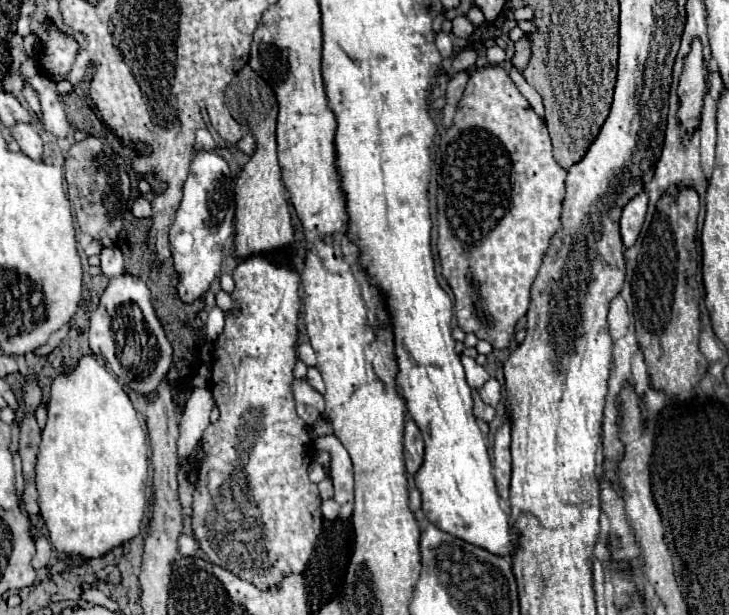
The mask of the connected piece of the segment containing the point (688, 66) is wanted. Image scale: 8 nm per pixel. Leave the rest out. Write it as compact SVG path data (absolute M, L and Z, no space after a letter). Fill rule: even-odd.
M692 39L692 49L684 59L682 75L678 81L678 121L690 137L700 125L700 113L704 107L704 95L708 93L708 71L704 67L702 43Z

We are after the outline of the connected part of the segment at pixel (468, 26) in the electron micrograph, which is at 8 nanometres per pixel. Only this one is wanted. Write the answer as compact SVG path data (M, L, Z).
M456 17L456 19L452 21L452 25L454 25L452 33L454 33L456 37L470 39L470 37L474 35L474 25L472 25L472 23L470 23L466 17Z

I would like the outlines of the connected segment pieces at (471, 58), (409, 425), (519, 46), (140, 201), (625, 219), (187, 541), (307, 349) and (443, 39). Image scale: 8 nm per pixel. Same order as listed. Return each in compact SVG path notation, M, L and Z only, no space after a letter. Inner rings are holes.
M466 47L462 53L458 53L452 61L452 67L448 69L448 77L452 79L456 73L464 71L464 69L470 69L472 65L476 63L476 51L472 47Z
M412 419L406 421L406 433L404 433L404 457L406 457L406 469L410 475L416 475L422 467L424 459L424 441L422 435Z
M522 37L516 45L514 45L514 57L512 57L512 65L522 71L528 65L530 59L530 41L526 37Z
M140 195L134 205L132 205L132 215L134 217L150 217L150 203Z
M638 193L622 211L620 219L620 229L622 229L622 241L626 247L632 247L640 235L644 217L646 217L646 207L648 207L648 197L646 193Z
M180 535L178 543L180 543L180 551L182 551L186 557L200 557L200 555L202 555L202 549L198 547L198 543L196 543L192 537Z
M309 343L299 344L296 350L297 357L302 359L308 367L315 367L317 363L317 357Z
M442 31L436 33L436 47L438 47L438 51L442 53L444 59L452 55L452 41L450 41L450 37L448 37L446 33L442 33Z

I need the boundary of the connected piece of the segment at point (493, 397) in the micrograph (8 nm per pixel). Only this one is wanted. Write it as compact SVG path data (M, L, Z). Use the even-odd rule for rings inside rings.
M488 379L488 381L478 389L478 393L480 393L480 397L482 397L484 403L496 407L498 401L500 401L500 383L498 383L496 379Z

